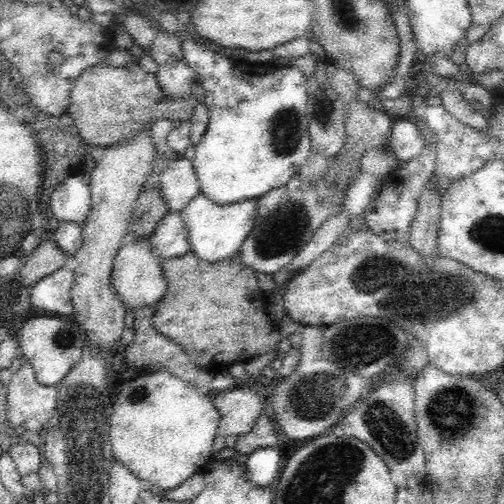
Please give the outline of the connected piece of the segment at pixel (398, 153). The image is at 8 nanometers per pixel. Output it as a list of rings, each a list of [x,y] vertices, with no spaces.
[[[400,120],[393,124],[386,148],[398,160],[408,162],[422,152],[424,137],[413,122]]]

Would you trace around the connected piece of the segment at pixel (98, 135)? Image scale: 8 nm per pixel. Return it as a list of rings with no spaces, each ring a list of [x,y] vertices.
[[[134,61],[120,67],[104,62],[86,69],[76,79],[67,113],[74,119],[75,128],[86,144],[107,147],[135,137],[146,125],[162,118],[186,121],[197,104],[192,95],[179,99],[166,95],[158,85],[156,73],[145,72]]]

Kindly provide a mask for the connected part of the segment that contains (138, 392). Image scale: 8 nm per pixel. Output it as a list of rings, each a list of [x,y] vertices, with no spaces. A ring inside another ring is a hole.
[[[166,369],[149,371],[122,384],[122,394],[116,402],[116,412],[111,414],[109,427],[114,458],[130,469],[136,478],[150,484],[152,490],[168,492],[189,480],[211,458],[220,417],[220,411],[214,408],[209,394],[170,374]]]

